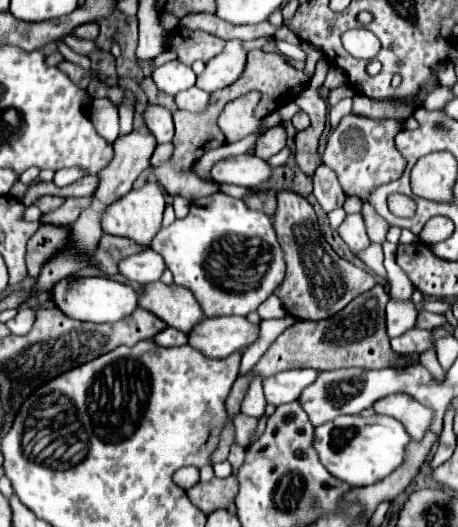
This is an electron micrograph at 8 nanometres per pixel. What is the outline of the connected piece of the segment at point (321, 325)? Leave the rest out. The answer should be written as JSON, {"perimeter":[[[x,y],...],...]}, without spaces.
{"perimeter":[[[374,285],[374,289],[362,293],[360,297],[350,301],[346,309],[330,317],[330,321],[328,319],[326,321],[296,321],[268,347],[268,351],[262,355],[262,359],[256,363],[256,367],[250,373],[234,381],[234,387],[228,397],[230,415],[238,413],[240,403],[254,375],[260,375],[262,379],[266,379],[280,371],[300,369],[300,367],[310,367],[316,371],[332,371],[342,367],[362,367],[362,369],[390,367],[390,363],[398,355],[392,353],[390,339],[386,335],[386,325],[384,325],[386,303],[388,303],[388,291],[382,285]]]}

